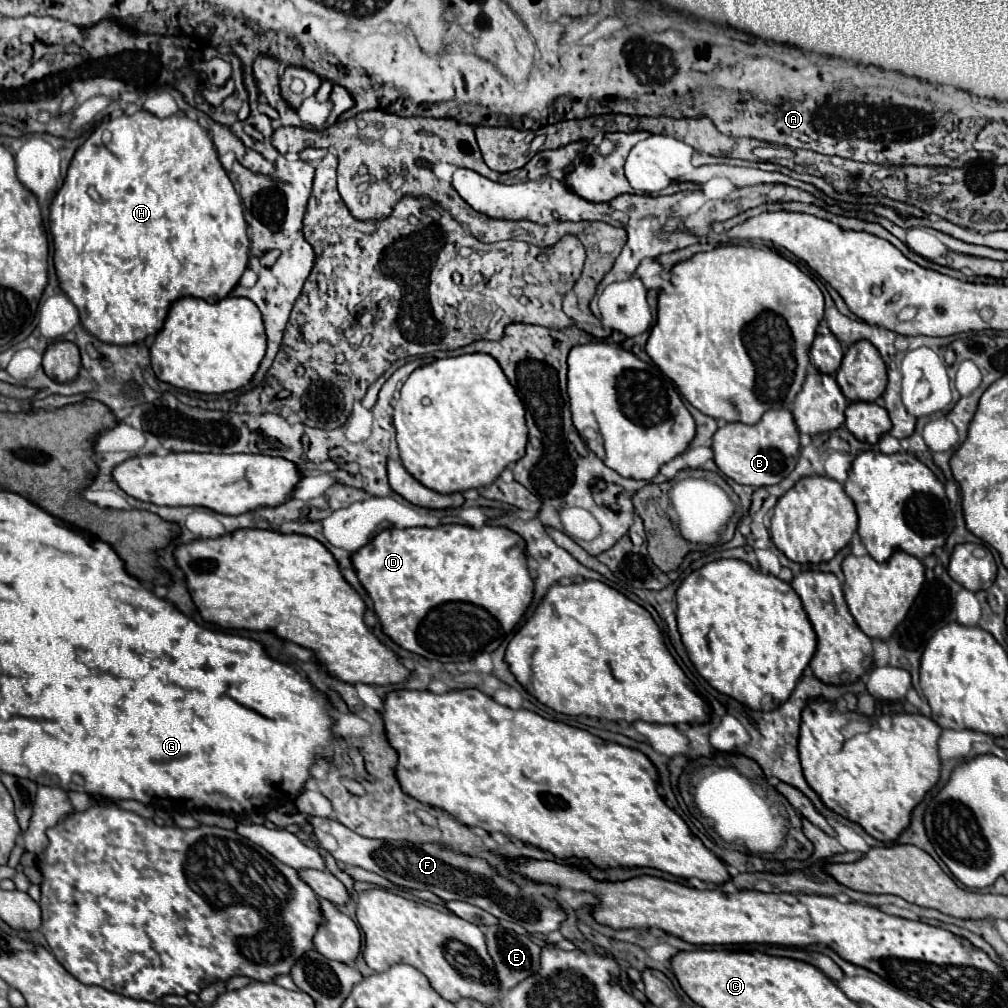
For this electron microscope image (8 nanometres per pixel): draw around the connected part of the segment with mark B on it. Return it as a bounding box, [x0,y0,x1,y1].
[713,409,799,487]

